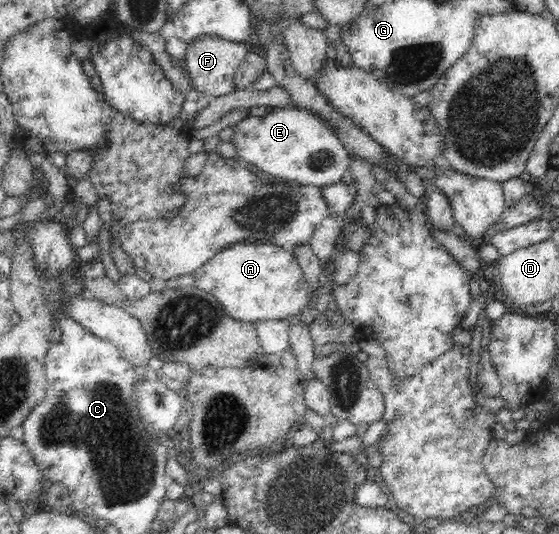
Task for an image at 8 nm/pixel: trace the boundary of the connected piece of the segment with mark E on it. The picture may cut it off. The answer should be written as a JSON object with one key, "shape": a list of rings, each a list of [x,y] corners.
{"shape":[[[295,106],[274,107],[263,117],[245,117],[234,126],[232,143],[237,149],[238,161],[247,163],[254,170],[261,170],[275,176],[278,182],[312,187],[331,186],[343,180],[343,174],[350,165],[351,157],[348,155],[348,150],[331,127],[311,111],[298,109]]]}

